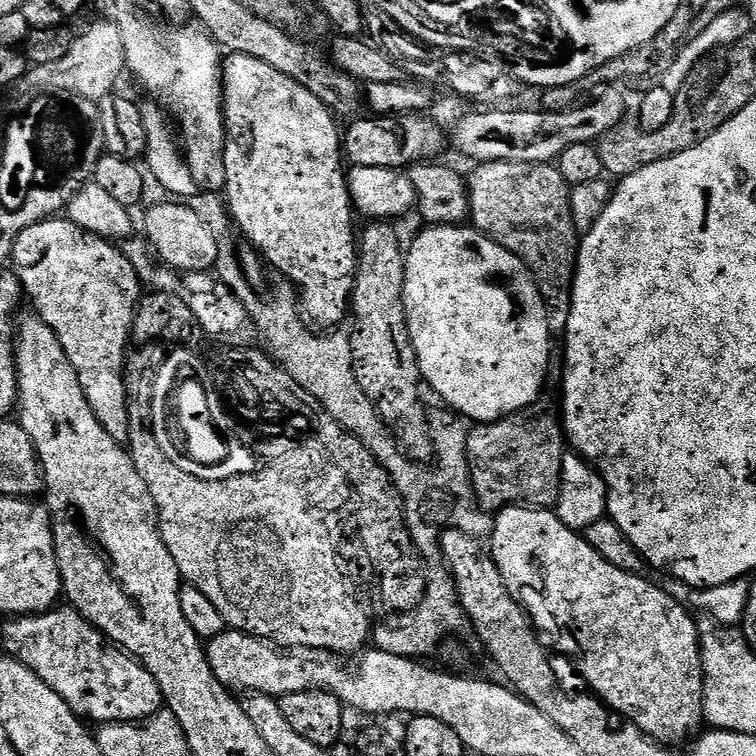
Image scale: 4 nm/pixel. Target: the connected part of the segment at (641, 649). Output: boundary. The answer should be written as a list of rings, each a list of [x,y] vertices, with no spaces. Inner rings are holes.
[[[513,506],[501,508],[495,513],[490,537],[490,555],[492,561],[498,566],[498,574],[502,574],[502,582],[506,582],[506,590],[520,604],[525,612],[531,614],[537,621],[549,620],[556,631],[556,644],[580,667],[584,680],[589,684],[591,691],[599,696],[613,713],[619,714],[627,723],[638,726],[652,740],[665,746],[677,746],[683,740],[691,741],[701,731],[700,724],[705,723],[704,718],[704,663],[700,660],[700,629],[695,615],[683,603],[681,605],[664,588],[651,584],[647,575],[618,570],[618,566],[610,566],[594,546],[585,542],[583,535],[574,531],[570,526],[563,524],[556,517],[555,511],[535,506]]]

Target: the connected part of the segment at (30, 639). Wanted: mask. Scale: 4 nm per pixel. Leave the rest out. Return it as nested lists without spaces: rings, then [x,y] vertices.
[[[57,606],[50,612],[8,618],[3,622],[7,651],[34,670],[85,721],[97,720],[100,726],[130,724],[148,720],[165,707],[162,690],[144,665],[116,647],[75,608]]]

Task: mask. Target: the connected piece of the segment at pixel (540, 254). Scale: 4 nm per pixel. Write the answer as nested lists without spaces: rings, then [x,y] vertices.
[[[490,161],[477,163],[474,168],[472,176],[467,177],[471,227],[485,232],[491,240],[523,260],[528,271],[536,277],[536,285],[548,308],[550,330],[554,334],[567,332],[572,305],[572,280],[576,276],[576,254],[582,239],[574,226],[570,210],[570,185],[562,178],[559,167],[552,162]]]

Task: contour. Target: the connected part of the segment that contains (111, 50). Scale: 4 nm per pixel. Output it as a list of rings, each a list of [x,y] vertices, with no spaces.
[[[101,19],[100,24],[92,24],[83,33],[77,35],[74,46],[70,46],[70,54],[53,64],[41,64],[33,67],[30,80],[40,87],[40,90],[51,90],[56,94],[73,94],[85,96],[87,100],[99,101],[109,95],[120,76],[125,71],[124,39],[120,28],[111,20]]]

